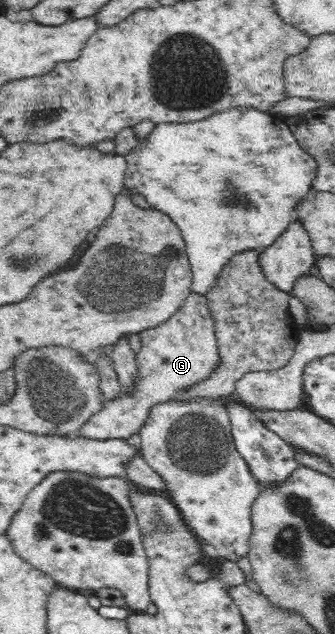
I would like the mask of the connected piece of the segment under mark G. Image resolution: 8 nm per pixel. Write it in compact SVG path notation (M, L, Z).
M193 291L186 296L182 305L164 323L154 329L136 332L136 335L140 339L141 349L136 354L135 366L137 370L131 386L121 389L116 395L107 398L102 403L101 410L88 420L88 423L82 427L78 435L101 440L124 440L145 423L154 407L160 405L160 403L167 403L194 385L208 382L224 363L221 348L218 347L217 319L214 316L214 310L210 308L210 299Z

